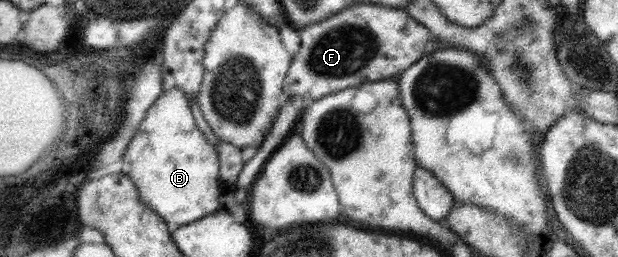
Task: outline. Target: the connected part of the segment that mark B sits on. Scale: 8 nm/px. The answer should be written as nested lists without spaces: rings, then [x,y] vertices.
[[[179,87],[163,91],[154,105],[150,106],[146,117],[139,125],[140,129],[128,143],[122,158],[124,165],[121,173],[130,177],[138,188],[141,202],[162,217],[171,233],[182,224],[196,222],[219,211],[223,203],[222,191],[226,187],[219,173],[219,155],[194,123],[188,103],[189,98]]]

